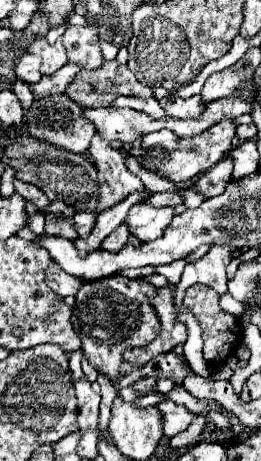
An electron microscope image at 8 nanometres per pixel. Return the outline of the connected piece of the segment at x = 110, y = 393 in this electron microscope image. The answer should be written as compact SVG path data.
M98 374L98 380L96 380L98 384L100 384L100 396L102 396L102 402L100 402L100 428L102 428L102 434L104 436L108 436L108 420L110 420L110 408L112 408L112 402L114 402L114 398L116 398L116 394L118 394L118 390L116 390L116 386L108 380L108 376L106 374Z

